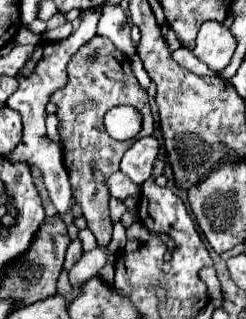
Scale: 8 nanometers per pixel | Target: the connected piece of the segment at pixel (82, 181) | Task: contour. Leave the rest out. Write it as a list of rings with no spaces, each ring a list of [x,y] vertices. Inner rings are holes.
[[[95,35],[85,43],[67,65],[67,85],[57,89],[51,95],[51,103],[57,105],[59,117],[59,135],[65,151],[65,167],[69,171],[69,181],[73,187],[75,203],[81,207],[87,227],[97,237],[99,247],[105,247],[111,241],[111,219],[109,219],[109,187],[107,179],[119,169],[123,153],[131,147],[131,141],[117,141],[109,137],[103,125],[103,117],[111,107],[131,105],[143,111],[147,107],[147,91],[137,83],[131,71],[131,63],[125,53],[121,53],[107,37]],[[89,55],[97,55],[93,63],[87,63]]]

